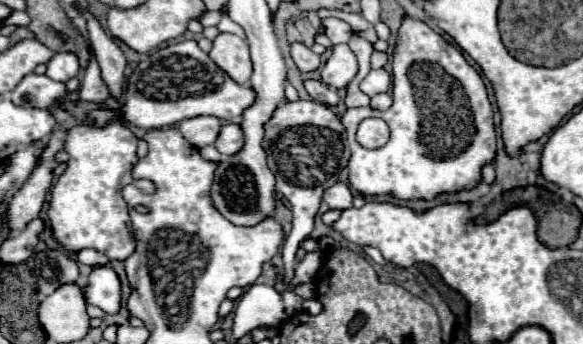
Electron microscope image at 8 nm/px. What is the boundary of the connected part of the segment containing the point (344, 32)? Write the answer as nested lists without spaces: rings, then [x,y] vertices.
[[[329,16],[329,18],[321,18],[321,26],[325,28],[325,34],[329,36],[329,40],[333,44],[341,44],[341,42],[349,42],[351,34],[353,34],[353,28],[343,22],[341,18],[335,18],[335,16]]]

